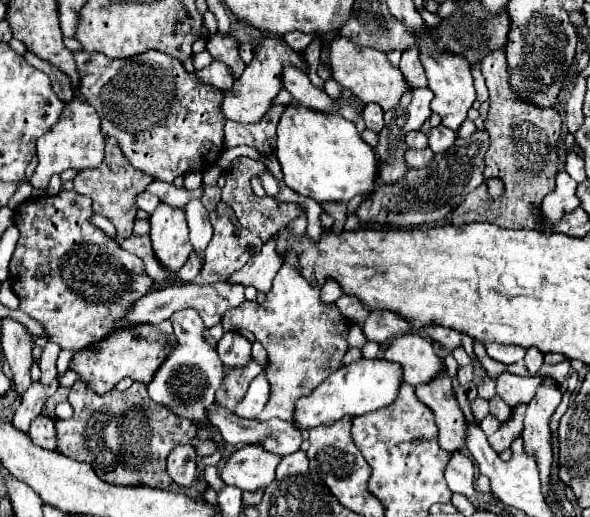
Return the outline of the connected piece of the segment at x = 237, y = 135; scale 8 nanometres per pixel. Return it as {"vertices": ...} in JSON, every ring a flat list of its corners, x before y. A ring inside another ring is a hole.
{"vertices":[[274,105,264,115,264,119,260,119,254,125,240,125,240,123,226,121,224,147,250,145,262,157,274,157,276,155,276,127,282,113,284,113,284,105]]}

